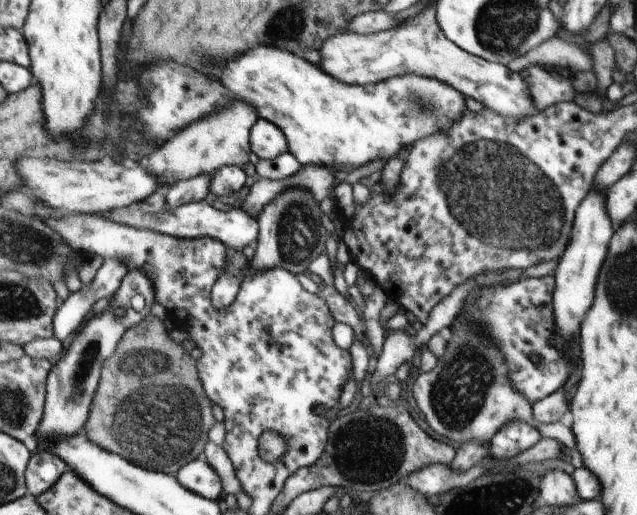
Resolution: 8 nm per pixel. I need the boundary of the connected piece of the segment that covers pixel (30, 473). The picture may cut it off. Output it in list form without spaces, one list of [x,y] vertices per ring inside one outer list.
[[[38,450],[30,456],[25,469],[28,494],[36,498],[49,490],[68,469],[68,466],[57,456],[43,450]]]

